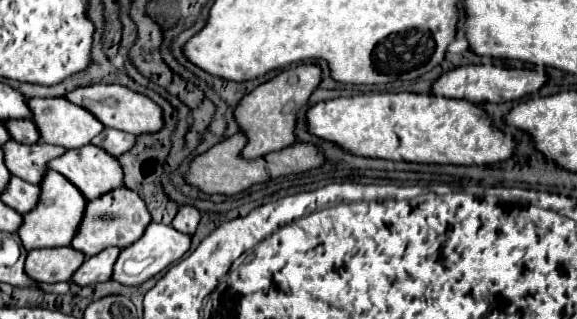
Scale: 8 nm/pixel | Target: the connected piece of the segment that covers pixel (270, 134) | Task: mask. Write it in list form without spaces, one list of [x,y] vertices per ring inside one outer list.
[[[299,65],[281,71],[267,83],[255,87],[251,93],[247,93],[235,107],[233,115],[241,129],[241,133],[247,137],[247,145],[243,147],[241,157],[245,159],[257,159],[271,151],[279,151],[283,147],[289,147],[295,139],[293,135],[293,123],[295,123],[295,111],[301,109],[315,87],[319,85],[321,71],[317,65]]]

